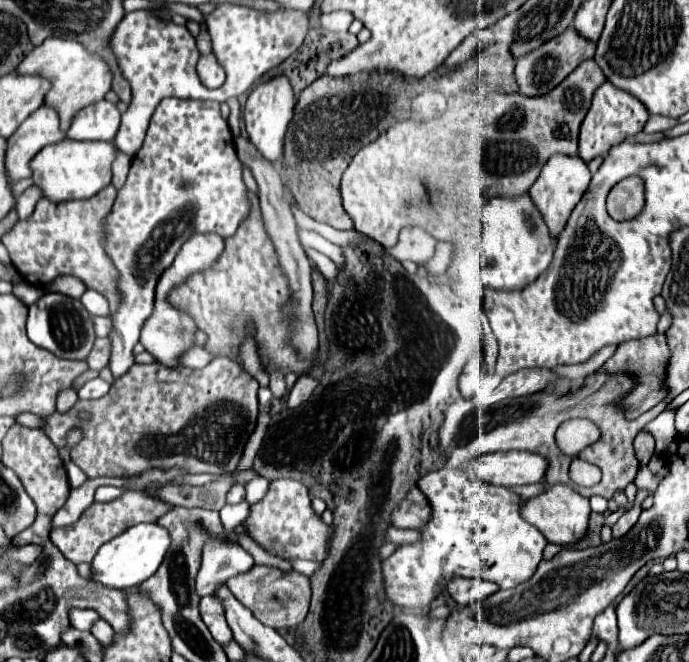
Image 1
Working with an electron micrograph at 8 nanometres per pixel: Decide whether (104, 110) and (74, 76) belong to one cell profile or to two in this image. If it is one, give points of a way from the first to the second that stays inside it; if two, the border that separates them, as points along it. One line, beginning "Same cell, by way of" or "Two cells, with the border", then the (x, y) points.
Two cells, with the border (66, 132), (71, 127), (72, 120), (85, 107), (105, 99)

